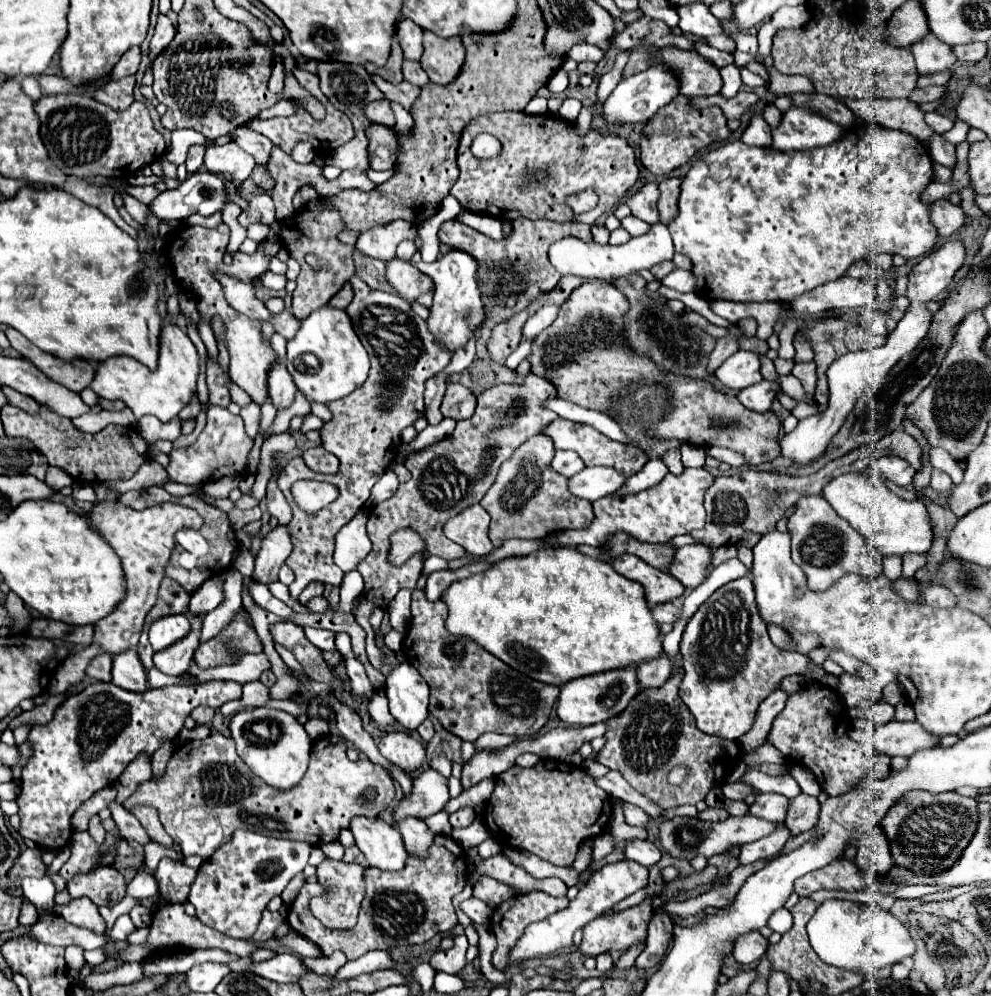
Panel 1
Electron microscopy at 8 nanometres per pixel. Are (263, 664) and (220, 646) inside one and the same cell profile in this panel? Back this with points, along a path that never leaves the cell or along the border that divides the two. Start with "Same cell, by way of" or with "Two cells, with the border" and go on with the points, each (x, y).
Two cells, with the border (193, 661), (199, 669), (215, 669), (216, 666), (233, 664), (237, 662), (240, 658), (246, 656), (246, 654), (263, 653)

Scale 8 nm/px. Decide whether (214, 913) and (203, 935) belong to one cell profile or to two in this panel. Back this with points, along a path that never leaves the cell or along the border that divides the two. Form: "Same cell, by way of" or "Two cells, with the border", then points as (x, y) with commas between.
Two cells, with the border (196, 917), (206, 926), (210, 926), (210, 928), (226, 934), (226, 936), (249, 940)

